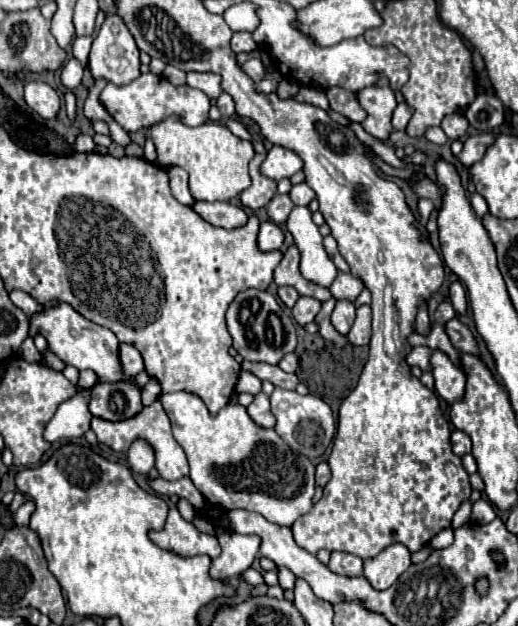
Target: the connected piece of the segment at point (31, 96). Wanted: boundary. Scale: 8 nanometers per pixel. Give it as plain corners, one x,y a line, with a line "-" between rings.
29,79
25,83
25,101
45,119
55,119
59,111
59,95
41,79

